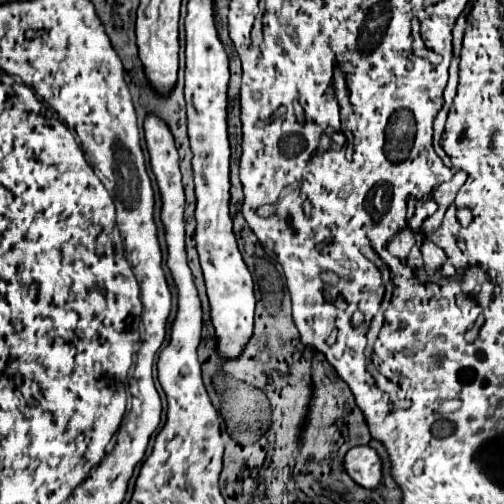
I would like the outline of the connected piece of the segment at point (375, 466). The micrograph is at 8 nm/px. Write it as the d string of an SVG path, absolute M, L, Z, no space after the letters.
M353 447L345 455L345 471L355 483L367 489L375 489L383 479L383 463L373 447Z

